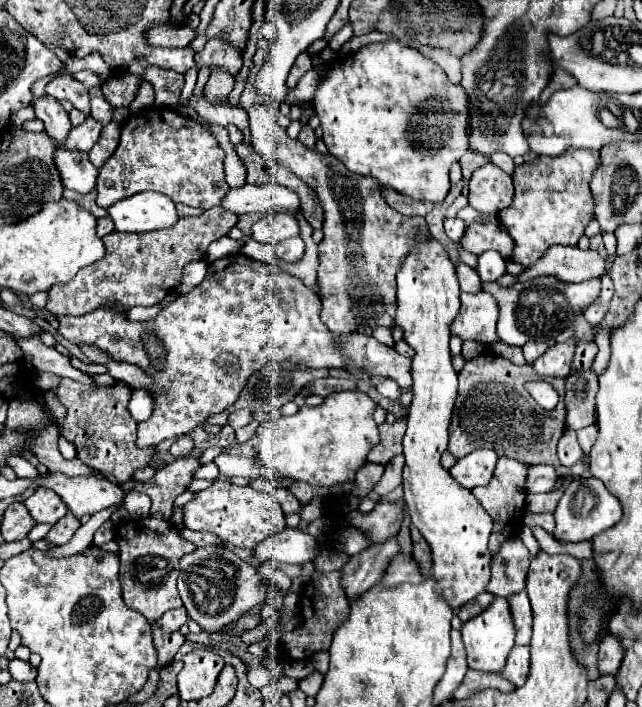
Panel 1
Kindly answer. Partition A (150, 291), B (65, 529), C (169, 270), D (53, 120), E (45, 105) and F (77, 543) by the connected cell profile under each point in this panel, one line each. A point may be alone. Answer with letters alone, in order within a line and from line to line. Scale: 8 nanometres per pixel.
A C
B
D E
F

